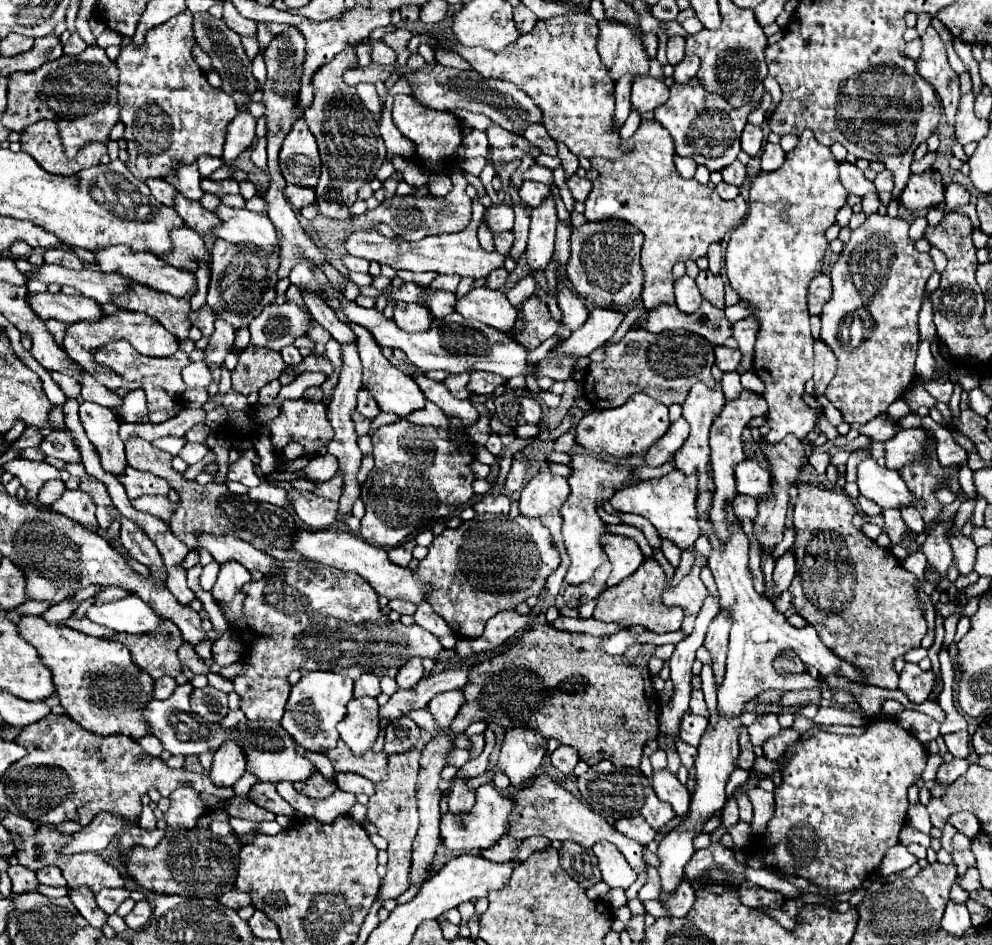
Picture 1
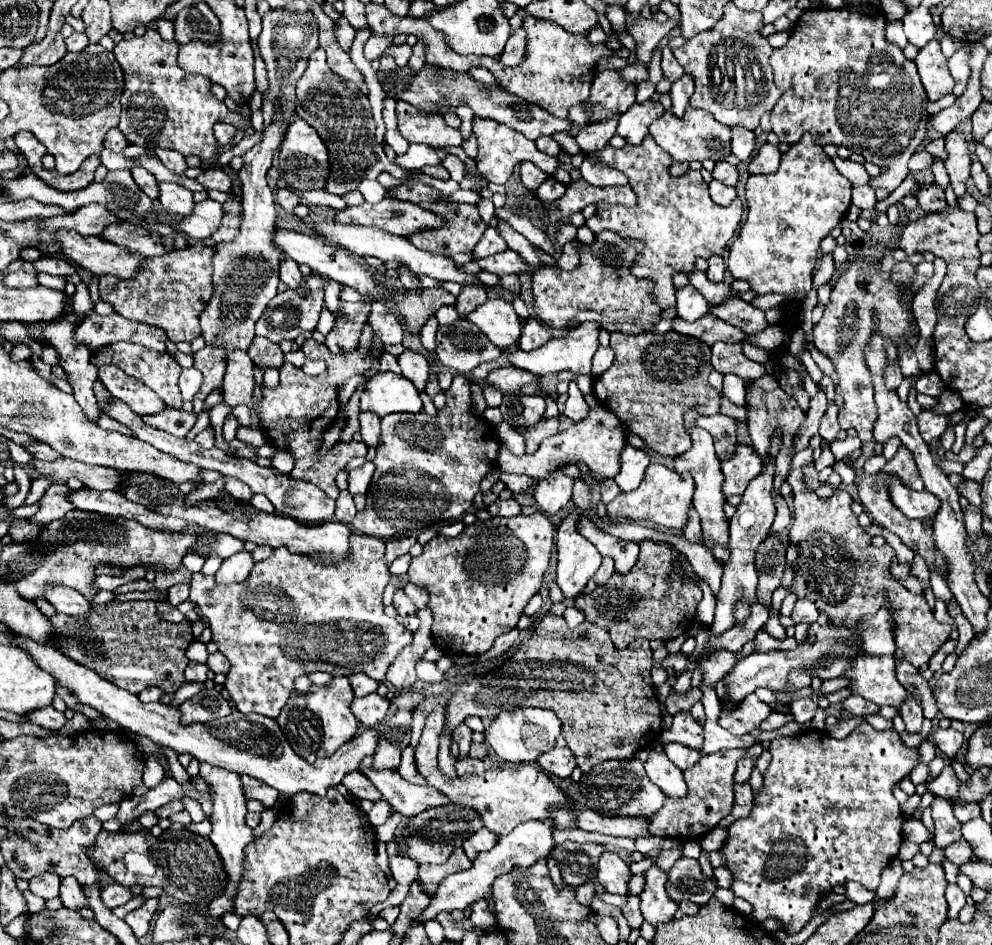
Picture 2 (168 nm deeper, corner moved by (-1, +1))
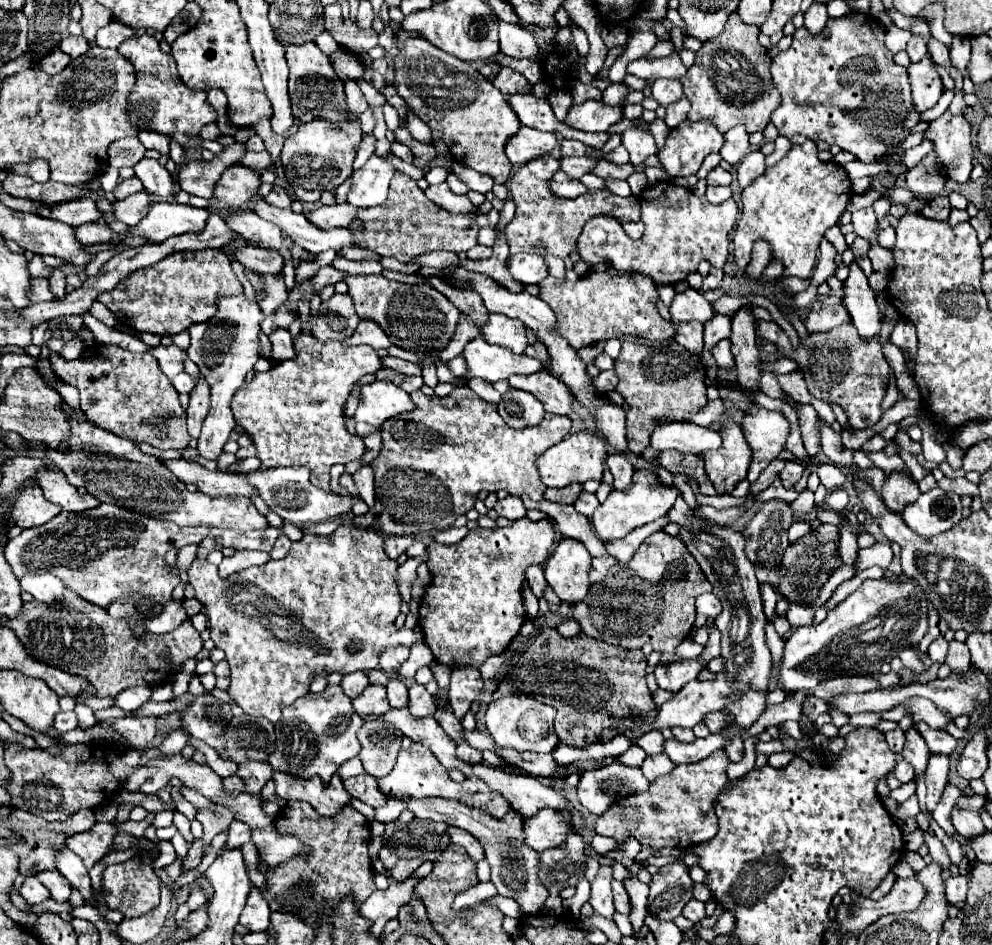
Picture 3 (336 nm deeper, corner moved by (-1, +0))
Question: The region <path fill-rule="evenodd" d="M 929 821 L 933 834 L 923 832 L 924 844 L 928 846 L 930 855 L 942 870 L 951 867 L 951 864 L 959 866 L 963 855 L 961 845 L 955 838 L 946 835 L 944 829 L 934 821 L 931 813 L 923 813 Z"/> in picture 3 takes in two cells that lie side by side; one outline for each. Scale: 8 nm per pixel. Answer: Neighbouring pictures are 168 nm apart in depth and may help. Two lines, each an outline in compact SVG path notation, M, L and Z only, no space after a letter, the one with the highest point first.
M930 812L923 814L927 817L933 834L936 835L937 839L939 839L941 843L943 843L942 845L945 846L944 848L947 849L946 852L949 854L948 857L951 860L950 863L959 866L963 859L962 849L959 842L955 840L955 838L950 838L946 835L944 829L934 821Z
M923 832L923 838L924 844L928 846L930 855L932 856L932 859L934 859L934 862L938 863L942 870L951 867L951 860L948 857L949 854L946 852L947 849L944 848L945 846L942 845L943 843L941 843L939 839L937 839L936 835Z

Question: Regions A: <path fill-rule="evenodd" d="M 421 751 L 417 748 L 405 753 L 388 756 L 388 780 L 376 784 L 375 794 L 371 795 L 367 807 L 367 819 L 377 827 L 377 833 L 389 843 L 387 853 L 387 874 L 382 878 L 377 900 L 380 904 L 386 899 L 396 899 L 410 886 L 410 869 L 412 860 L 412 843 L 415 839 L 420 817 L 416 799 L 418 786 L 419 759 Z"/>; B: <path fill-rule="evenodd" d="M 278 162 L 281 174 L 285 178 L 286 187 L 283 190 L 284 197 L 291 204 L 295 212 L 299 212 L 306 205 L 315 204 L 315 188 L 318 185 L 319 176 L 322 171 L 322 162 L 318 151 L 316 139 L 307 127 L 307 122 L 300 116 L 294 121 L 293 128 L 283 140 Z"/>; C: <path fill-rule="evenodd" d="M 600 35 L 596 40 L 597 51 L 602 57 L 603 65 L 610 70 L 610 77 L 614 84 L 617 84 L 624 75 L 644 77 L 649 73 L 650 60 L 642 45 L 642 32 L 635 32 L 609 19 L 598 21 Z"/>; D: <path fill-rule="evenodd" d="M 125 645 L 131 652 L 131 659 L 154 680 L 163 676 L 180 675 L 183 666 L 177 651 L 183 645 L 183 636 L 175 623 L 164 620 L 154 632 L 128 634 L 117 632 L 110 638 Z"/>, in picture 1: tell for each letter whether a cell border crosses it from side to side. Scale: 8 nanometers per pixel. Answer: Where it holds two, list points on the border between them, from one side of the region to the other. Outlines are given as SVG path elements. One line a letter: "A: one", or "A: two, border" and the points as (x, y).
A: one
B: two, border (286, 184), (292, 183), (314, 189)
C: one
D: one

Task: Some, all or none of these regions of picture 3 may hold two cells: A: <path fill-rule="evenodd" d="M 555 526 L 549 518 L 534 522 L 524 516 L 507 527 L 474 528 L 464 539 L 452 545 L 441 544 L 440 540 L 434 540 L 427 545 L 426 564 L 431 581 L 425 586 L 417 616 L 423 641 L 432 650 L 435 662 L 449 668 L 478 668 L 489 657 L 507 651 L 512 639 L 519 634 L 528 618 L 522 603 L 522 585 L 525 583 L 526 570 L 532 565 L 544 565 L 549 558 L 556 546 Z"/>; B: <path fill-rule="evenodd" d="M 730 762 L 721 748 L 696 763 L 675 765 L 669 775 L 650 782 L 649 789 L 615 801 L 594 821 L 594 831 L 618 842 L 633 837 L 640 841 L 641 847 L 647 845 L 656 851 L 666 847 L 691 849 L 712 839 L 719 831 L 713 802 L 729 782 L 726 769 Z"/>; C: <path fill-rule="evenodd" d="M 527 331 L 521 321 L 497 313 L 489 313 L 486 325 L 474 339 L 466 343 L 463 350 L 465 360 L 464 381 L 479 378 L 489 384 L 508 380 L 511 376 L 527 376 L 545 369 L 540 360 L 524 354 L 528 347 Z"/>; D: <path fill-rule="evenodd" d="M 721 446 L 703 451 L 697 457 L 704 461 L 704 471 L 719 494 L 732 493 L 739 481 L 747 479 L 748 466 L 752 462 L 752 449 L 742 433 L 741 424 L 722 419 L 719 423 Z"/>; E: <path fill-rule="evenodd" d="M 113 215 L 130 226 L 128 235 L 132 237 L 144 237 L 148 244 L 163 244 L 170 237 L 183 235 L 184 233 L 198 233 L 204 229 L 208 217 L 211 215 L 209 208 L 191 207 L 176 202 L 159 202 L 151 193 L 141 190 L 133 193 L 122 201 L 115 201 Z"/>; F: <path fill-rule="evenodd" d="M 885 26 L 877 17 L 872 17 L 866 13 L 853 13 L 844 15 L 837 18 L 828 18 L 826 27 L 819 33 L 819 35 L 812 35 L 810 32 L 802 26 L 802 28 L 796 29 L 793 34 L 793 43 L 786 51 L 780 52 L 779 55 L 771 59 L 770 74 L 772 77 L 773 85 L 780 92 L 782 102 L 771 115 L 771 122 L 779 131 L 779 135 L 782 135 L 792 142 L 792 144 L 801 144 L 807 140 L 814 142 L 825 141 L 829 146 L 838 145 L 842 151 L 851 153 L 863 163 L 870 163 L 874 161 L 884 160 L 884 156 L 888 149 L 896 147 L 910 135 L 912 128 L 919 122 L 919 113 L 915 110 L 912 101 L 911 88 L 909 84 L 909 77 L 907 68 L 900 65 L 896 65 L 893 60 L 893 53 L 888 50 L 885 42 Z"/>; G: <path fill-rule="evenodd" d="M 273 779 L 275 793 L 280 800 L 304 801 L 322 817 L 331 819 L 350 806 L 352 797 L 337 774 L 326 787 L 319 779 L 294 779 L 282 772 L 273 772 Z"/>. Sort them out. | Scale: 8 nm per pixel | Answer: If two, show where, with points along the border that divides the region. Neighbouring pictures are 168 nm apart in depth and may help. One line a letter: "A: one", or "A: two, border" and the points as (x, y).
A: one
B: one
C: two, border (480, 333), (492, 344), (498, 344), (509, 348), (513, 352), (523, 354)
D: one
E: two, border (158, 201), (150, 206), (148, 212), (137, 223), (130, 226)
F: one
G: one

